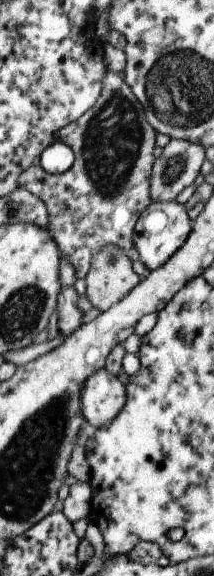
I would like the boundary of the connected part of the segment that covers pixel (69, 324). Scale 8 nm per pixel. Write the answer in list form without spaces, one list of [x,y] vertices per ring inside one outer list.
[[[63,287],[57,297],[58,331],[61,337],[69,337],[83,325],[83,311],[78,308],[79,295],[74,287]]]

